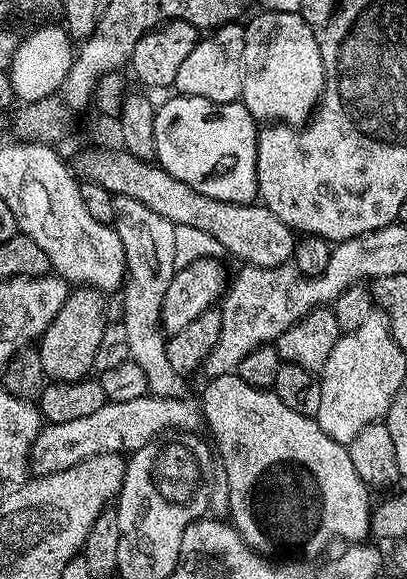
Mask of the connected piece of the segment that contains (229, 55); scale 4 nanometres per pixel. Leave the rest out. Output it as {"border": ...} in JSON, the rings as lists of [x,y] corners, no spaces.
{"border":[[[228,22],[219,25],[218,28],[208,31],[193,46],[193,50],[181,62],[181,67],[177,69],[177,78],[173,85],[174,91],[180,96],[192,96],[193,98],[209,98],[209,102],[218,104],[233,104],[241,97],[241,82],[243,81],[243,33],[244,25],[239,22]]]}

